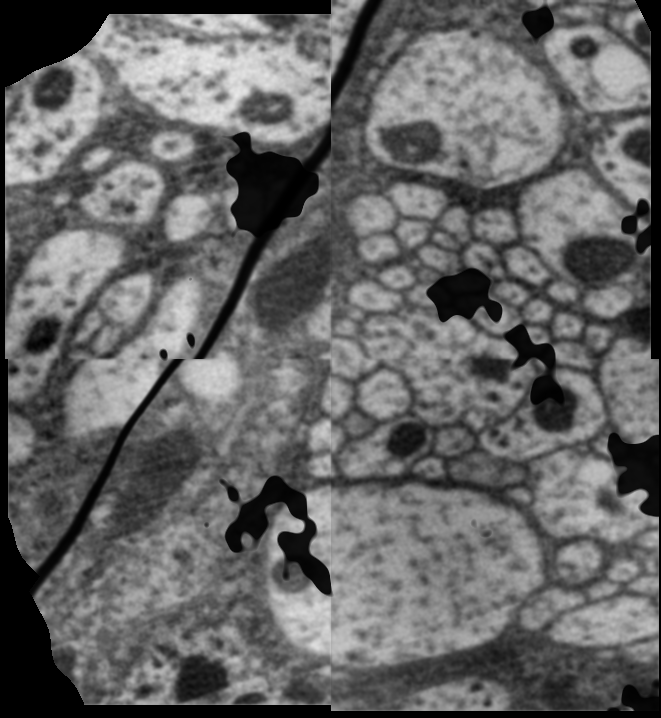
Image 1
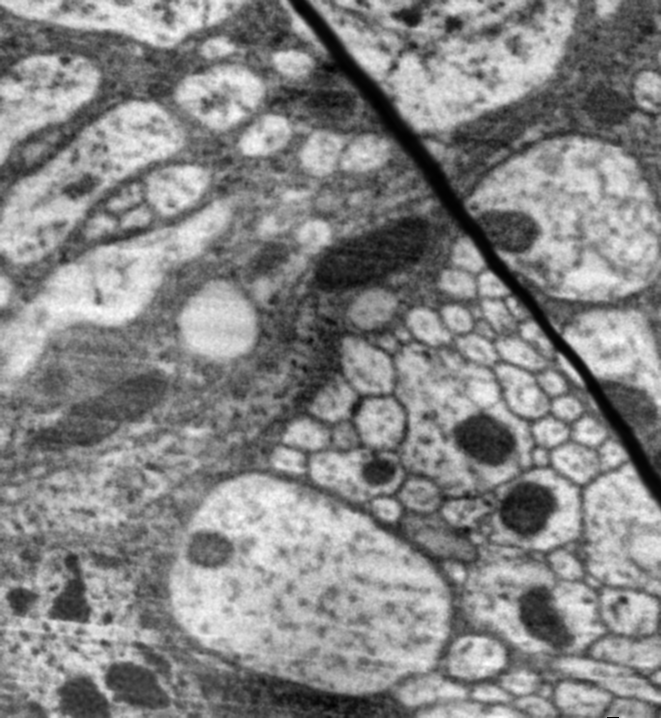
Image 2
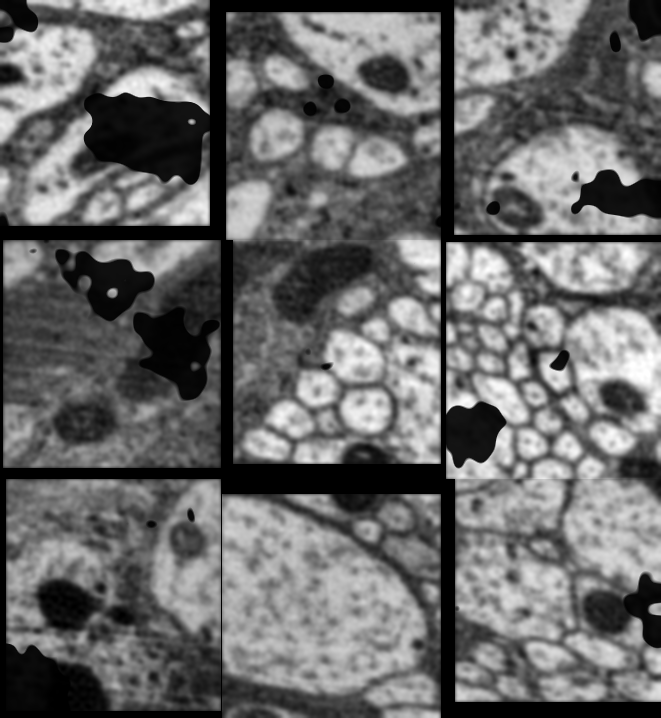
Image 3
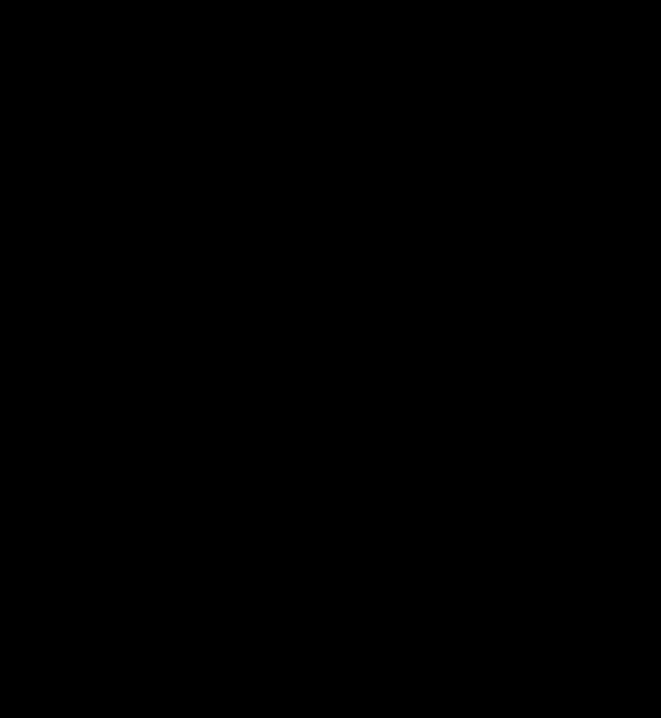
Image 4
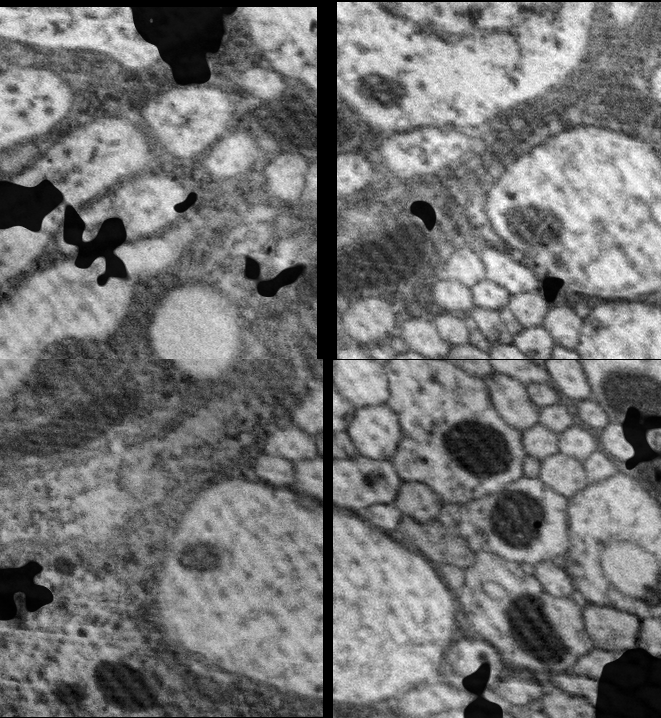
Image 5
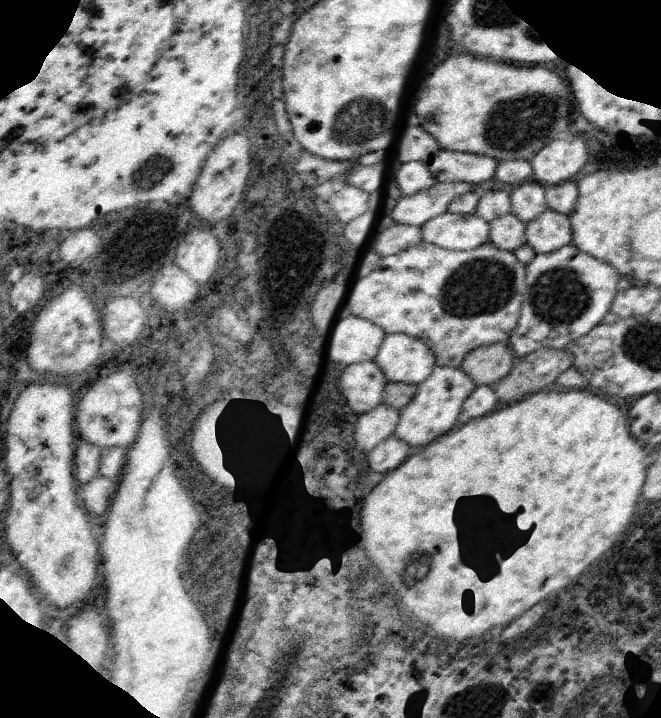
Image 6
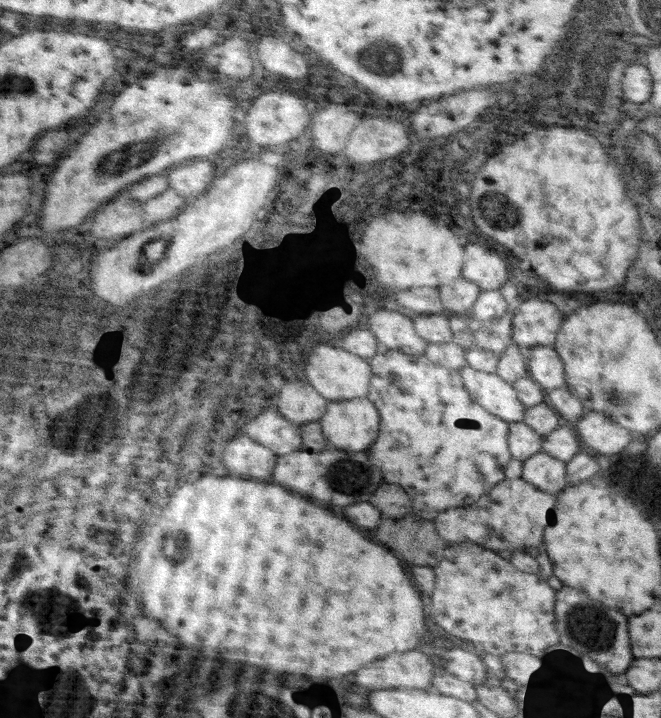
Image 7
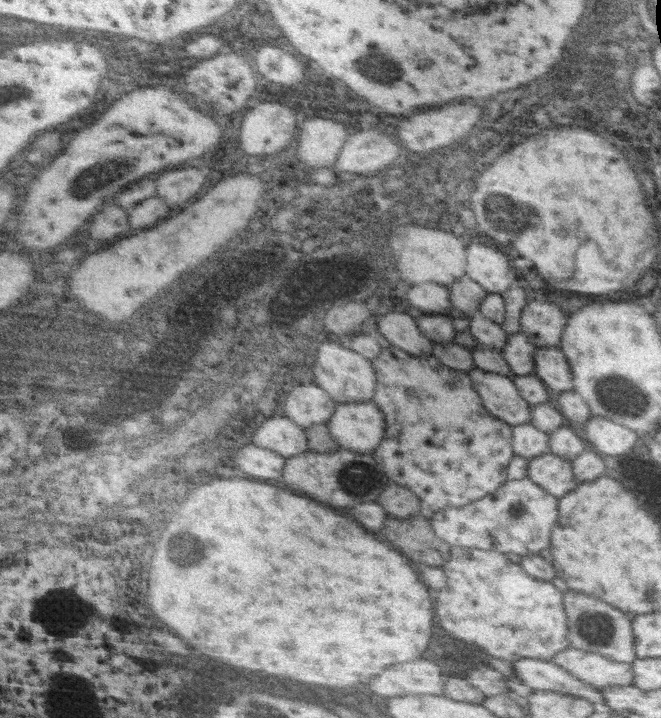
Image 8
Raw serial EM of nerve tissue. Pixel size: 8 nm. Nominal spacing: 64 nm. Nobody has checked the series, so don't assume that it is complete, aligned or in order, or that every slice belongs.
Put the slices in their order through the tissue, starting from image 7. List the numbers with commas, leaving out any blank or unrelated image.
7, 3, 8, 1, 2, 5, 6

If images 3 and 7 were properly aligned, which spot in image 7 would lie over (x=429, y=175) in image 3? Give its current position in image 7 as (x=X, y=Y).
(x=424, y=164)

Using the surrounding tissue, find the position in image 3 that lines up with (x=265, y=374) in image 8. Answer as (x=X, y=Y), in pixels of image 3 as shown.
(x=278, y=358)

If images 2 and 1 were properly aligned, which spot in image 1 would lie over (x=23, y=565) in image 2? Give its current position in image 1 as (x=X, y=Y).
(x=137, y=662)

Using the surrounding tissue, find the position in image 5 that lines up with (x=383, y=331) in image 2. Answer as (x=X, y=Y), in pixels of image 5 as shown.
(x=375, y=341)

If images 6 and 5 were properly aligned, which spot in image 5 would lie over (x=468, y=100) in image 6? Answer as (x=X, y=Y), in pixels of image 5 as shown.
(x=634, y=344)

